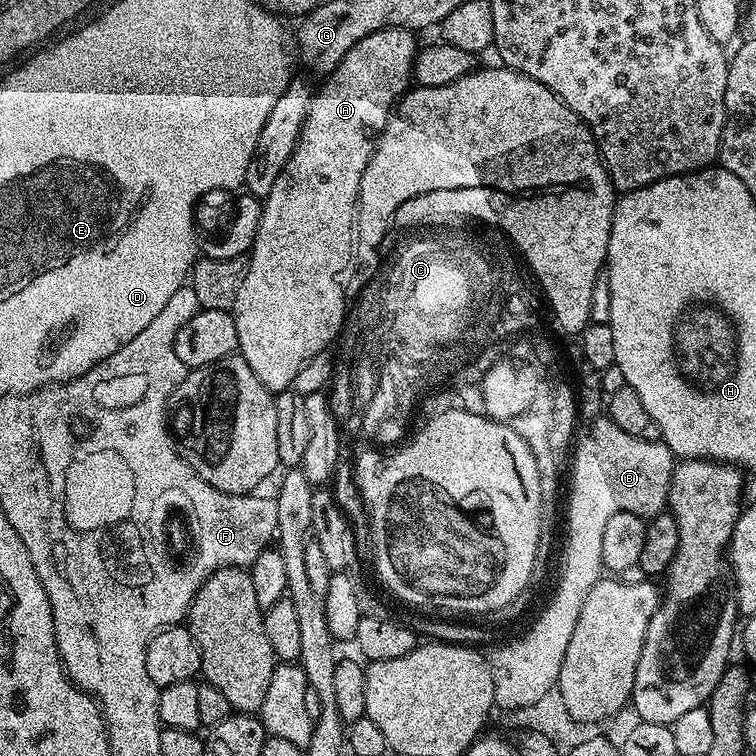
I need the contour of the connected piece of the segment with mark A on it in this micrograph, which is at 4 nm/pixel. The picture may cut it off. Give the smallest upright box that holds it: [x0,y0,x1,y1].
[234,28,418,394]

